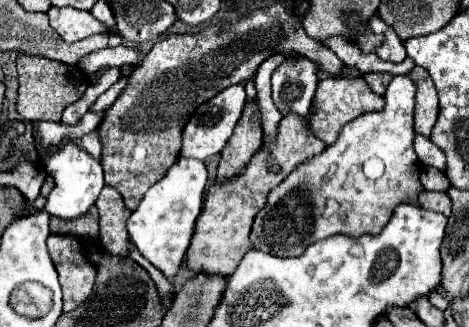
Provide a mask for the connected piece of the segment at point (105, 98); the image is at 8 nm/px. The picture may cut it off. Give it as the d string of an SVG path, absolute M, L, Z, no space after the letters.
M121 78L119 82L115 82L107 92L103 92L99 96L99 100L95 100L95 104L93 104L93 108L89 108L89 112L105 112L117 100L117 96L125 88L125 84L127 84L127 78Z

